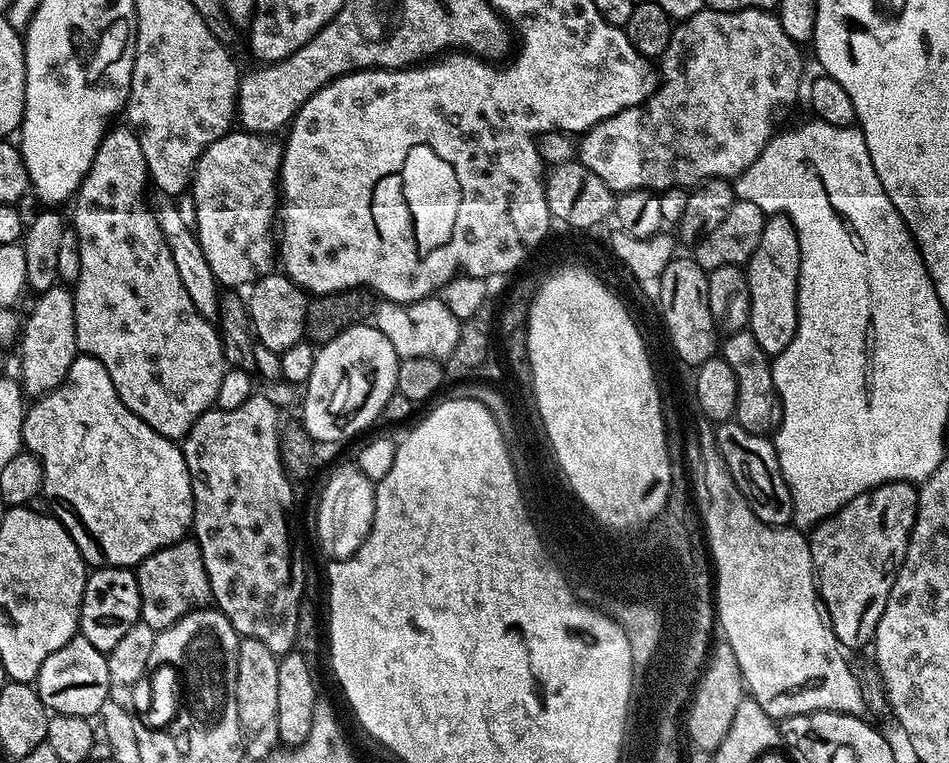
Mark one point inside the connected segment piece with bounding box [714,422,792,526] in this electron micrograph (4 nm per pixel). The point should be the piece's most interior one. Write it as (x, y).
(751, 459)

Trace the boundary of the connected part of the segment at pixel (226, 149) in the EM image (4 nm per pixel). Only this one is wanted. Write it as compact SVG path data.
M230 130L205 148L196 164L196 171L192 174L190 194L196 207L196 238L202 246L202 254L206 254L206 262L210 262L210 270L217 285L228 290L243 289L257 278L269 275L274 268L274 257L278 252L278 244L274 239L274 225L278 220L282 148L277 141L275 144L272 140L275 139L264 134Z

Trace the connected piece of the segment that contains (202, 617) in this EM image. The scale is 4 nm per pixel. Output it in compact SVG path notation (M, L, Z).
M196 609L183 616L174 626L163 628L157 633L153 649L150 650L150 660L152 664L176 669L187 693L236 698L239 641L233 624L219 609Z

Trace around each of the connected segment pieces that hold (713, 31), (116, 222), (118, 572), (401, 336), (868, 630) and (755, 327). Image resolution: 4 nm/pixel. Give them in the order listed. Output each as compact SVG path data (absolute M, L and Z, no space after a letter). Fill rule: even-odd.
M705 7L703 10L694 13L679 21L673 27L670 34L670 42L666 53L668 65L662 68L662 83L657 87L656 92L645 100L643 104L622 110L602 122L598 122L583 133L578 140L578 160L589 168L602 182L606 184L616 194L622 192L632 192L635 188L646 188L649 190L663 190L665 188L691 189L703 183L705 180L716 177L738 178L762 154L762 150L768 145L768 141L774 135L772 123L776 120L776 111L784 108L787 104L792 104L796 100L796 95L801 95L802 84L800 88L800 75L804 72L804 60L800 57L802 52L801 45L795 44L782 30L779 15L762 8L747 8L737 12L719 12L713 8Z
M112 126L104 133L94 162L74 197L76 209L72 220L70 216L70 224L80 243L82 258L82 270L72 292L76 347L83 355L93 356L106 366L118 398L146 426L168 440L180 442L194 422L215 405L226 361L217 325L198 314L194 302L190 302L190 294L182 286L178 266L174 266L166 238L159 229L156 213L144 201L144 187L150 184L146 158L135 131L123 127Z
M100 566L89 571L88 581L84 587L82 602L80 603L80 627L78 632L79 635L86 638L86 642L90 642L90 646L94 646L97 650L106 654L111 648L118 646L118 642L126 634L126 630L130 630L130 626L134 626L139 620L140 591L136 581L136 573L132 568L105 568Z
M440 298L419 300L413 304L384 302L374 312L374 326L386 334L386 338L390 338L390 346L394 346L400 358L434 358L443 361L452 353L454 346L458 346L461 323L461 317L454 315Z
M895 480L858 494L846 506L821 520L808 536L812 555L812 571L816 574L818 599L832 625L841 649L865 648L872 643L876 627L886 610L892 584L896 580L898 562L904 559L912 527L916 521L916 507L920 497L917 485L906 480Z
M769 215L764 222L762 239L758 250L754 250L746 265L748 285L750 286L750 314L747 331L754 334L758 346L770 358L774 358L790 342L798 326L796 295L798 294L798 274L800 273L800 251L798 236L787 217Z

